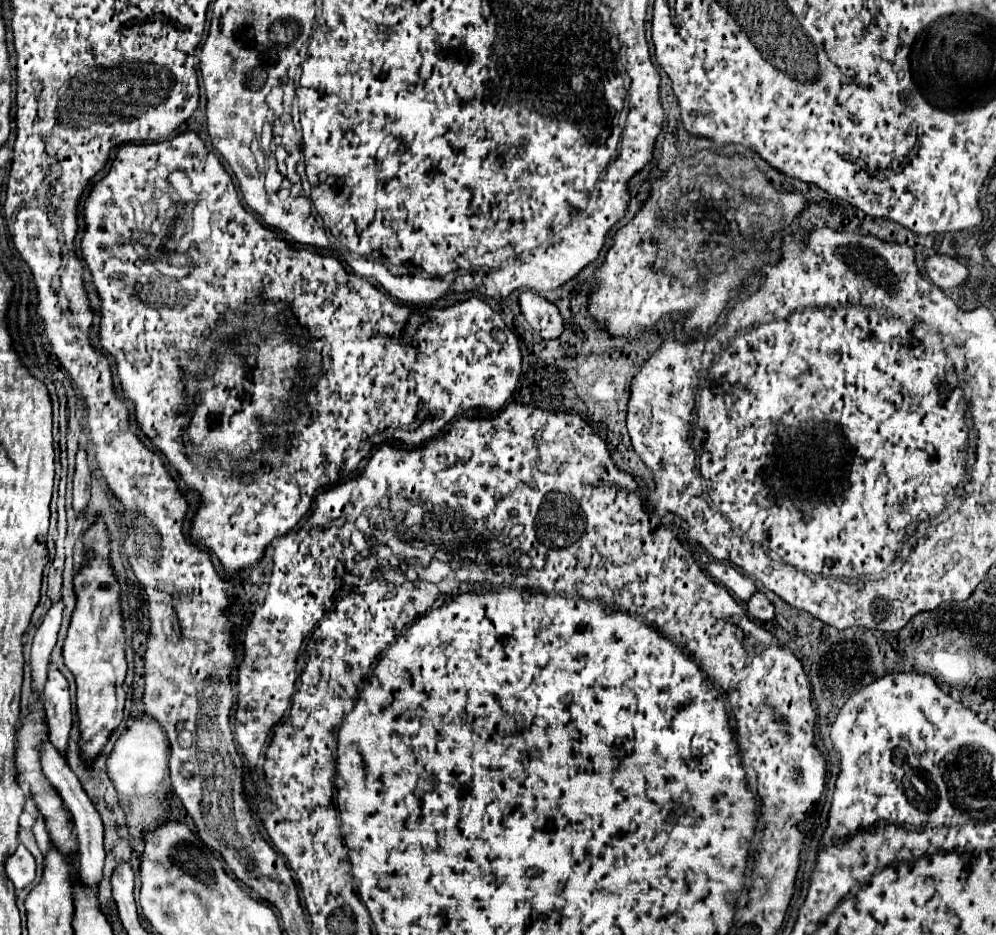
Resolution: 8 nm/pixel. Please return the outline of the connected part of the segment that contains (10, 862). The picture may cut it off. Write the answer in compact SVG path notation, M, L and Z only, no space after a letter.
M20 844L18 850L6 860L6 874L16 890L26 888L36 876L34 856Z

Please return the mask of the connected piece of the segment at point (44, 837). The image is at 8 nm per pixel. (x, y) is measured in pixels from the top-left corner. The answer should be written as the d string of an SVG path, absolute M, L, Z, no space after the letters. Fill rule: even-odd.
M38 816L32 832L34 832L34 836L36 836L36 842L38 842L38 848L40 848L42 856L46 856L48 850L50 850L50 840L48 840L48 832L46 832L46 828L44 828L44 818L42 818L42 816Z

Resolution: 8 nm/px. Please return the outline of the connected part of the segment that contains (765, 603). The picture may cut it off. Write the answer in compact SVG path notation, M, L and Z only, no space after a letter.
M756 592L756 594L746 602L746 608L748 608L750 616L754 616L756 620L762 620L762 622L774 620L774 606L772 606L772 602L770 602L762 592Z

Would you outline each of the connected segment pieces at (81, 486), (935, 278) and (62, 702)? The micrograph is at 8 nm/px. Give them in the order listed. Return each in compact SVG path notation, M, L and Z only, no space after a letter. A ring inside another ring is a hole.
M78 448L76 474L74 474L74 510L82 514L88 500L90 500L90 468L86 462L86 450Z
M934 254L926 260L928 278L942 290L950 290L956 286L964 286L968 282L968 268L958 260L942 254Z
M50 664L48 670L48 682L44 686L44 702L50 724L50 742L52 746L56 746L56 750L60 750L60 754L66 756L68 736L72 728L72 704L68 696L68 682L54 664Z

